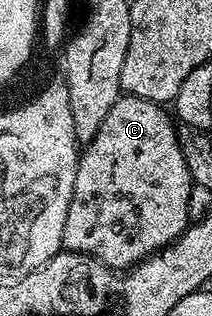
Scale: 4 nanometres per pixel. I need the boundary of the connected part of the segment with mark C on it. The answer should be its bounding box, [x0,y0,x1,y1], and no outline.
[61,94,194,272]

